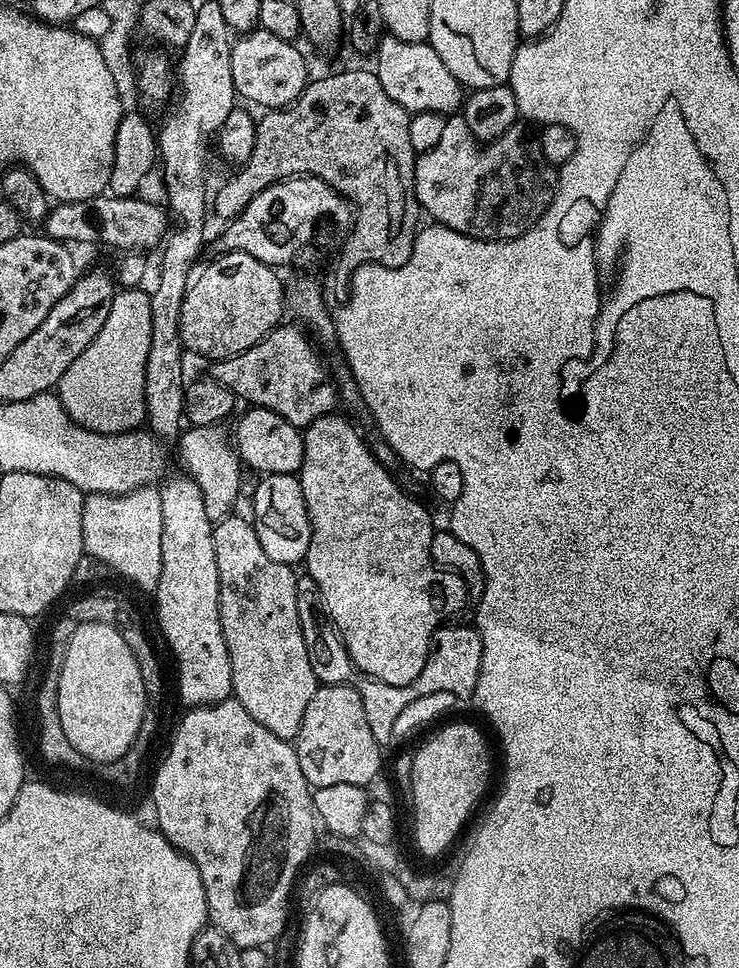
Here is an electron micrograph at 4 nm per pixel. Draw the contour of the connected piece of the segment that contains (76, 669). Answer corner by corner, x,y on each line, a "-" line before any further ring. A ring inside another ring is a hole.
77,623
73,637
66,646
62,658
61,673
58,674
58,717
66,742
78,750
93,765
103,766
122,758
137,743
139,727
142,726
144,707
148,696
144,692
141,671
130,648
122,638
115,623

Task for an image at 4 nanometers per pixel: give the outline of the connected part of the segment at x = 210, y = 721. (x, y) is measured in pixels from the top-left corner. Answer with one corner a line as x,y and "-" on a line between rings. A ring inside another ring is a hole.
229,698
217,704
202,704
192,706
180,720
172,741
168,744
168,753
164,761
156,768
156,777
152,780
152,808
156,811
155,827
167,838
183,856
188,856
198,866
198,874
202,878
202,886
206,890
206,902
211,923
226,934
239,949
270,945
271,940
280,936
284,923
288,920
288,891
292,888
292,879
297,879
298,873
305,867
306,861
313,855
312,843
316,840
318,821
316,812
312,809
312,792
307,778
302,774
302,766
298,762
295,747
289,741
278,738
278,734
270,734
262,722
254,722
242,706
234,698

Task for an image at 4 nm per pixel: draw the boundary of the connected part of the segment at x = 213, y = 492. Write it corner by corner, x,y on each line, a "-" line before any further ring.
219,427
193,428
181,431
178,437
180,460
184,463
183,471
191,476
202,490
202,502
206,502
206,514
211,520
218,521
229,515
236,504
236,495
240,492
240,472
242,461
233,441

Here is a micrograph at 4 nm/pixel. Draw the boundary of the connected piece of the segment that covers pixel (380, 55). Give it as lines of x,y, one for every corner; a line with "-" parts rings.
384,35
374,53
376,65
374,71
378,82
382,82
382,90
398,102
410,114
413,112
437,112
443,116
455,113
463,105
465,89
446,70
446,62
438,58
432,45
425,42
402,42
393,36

